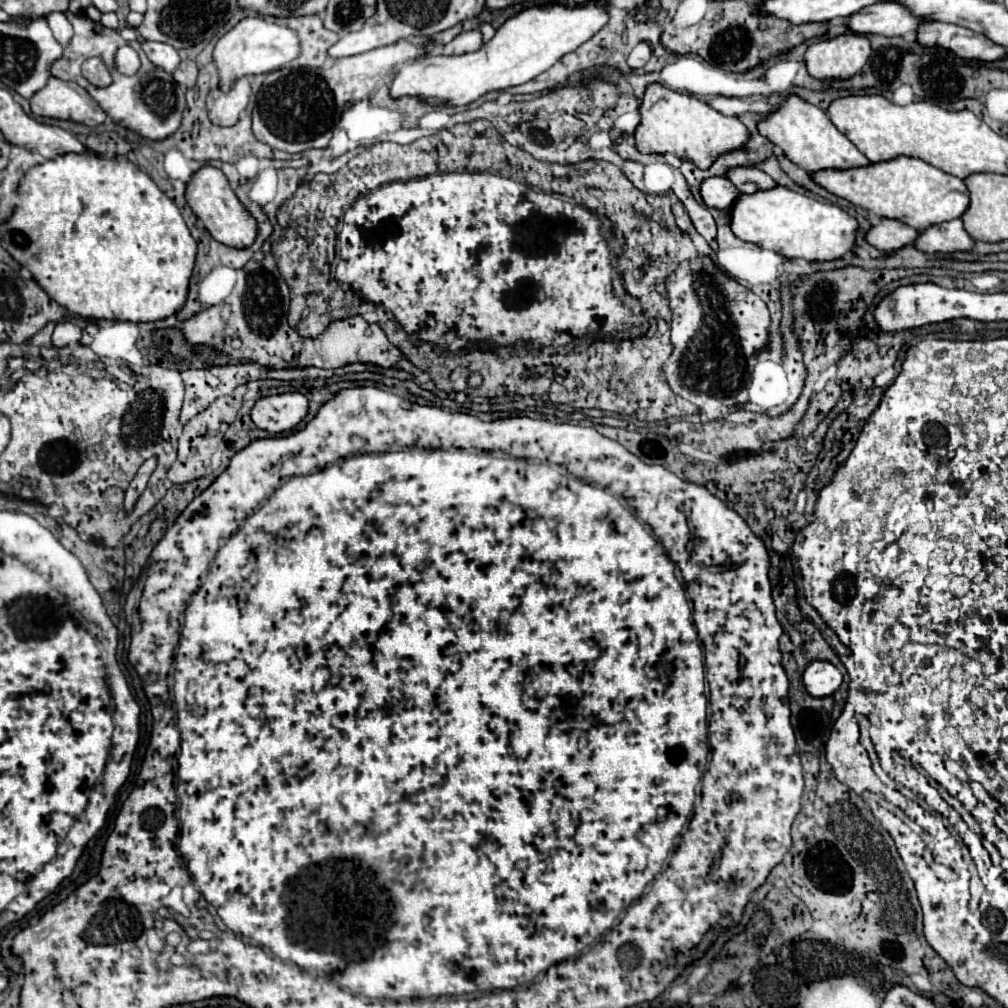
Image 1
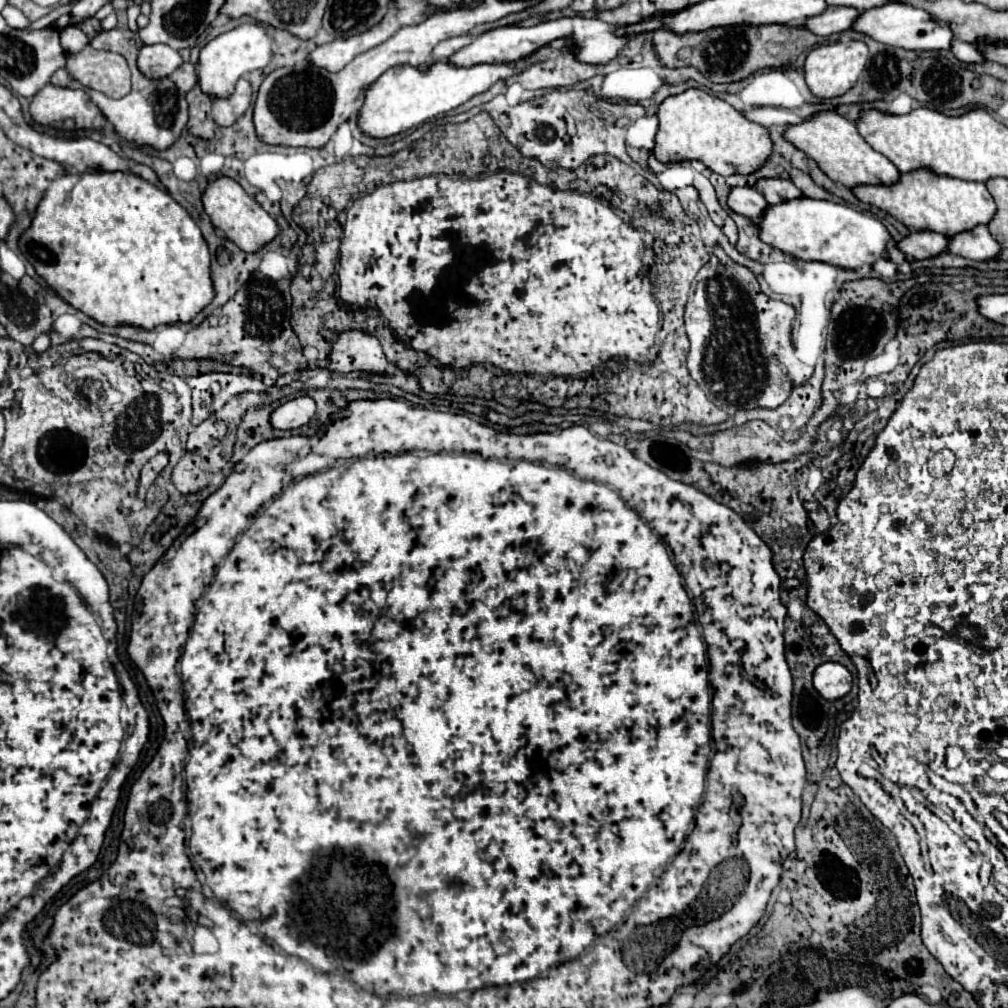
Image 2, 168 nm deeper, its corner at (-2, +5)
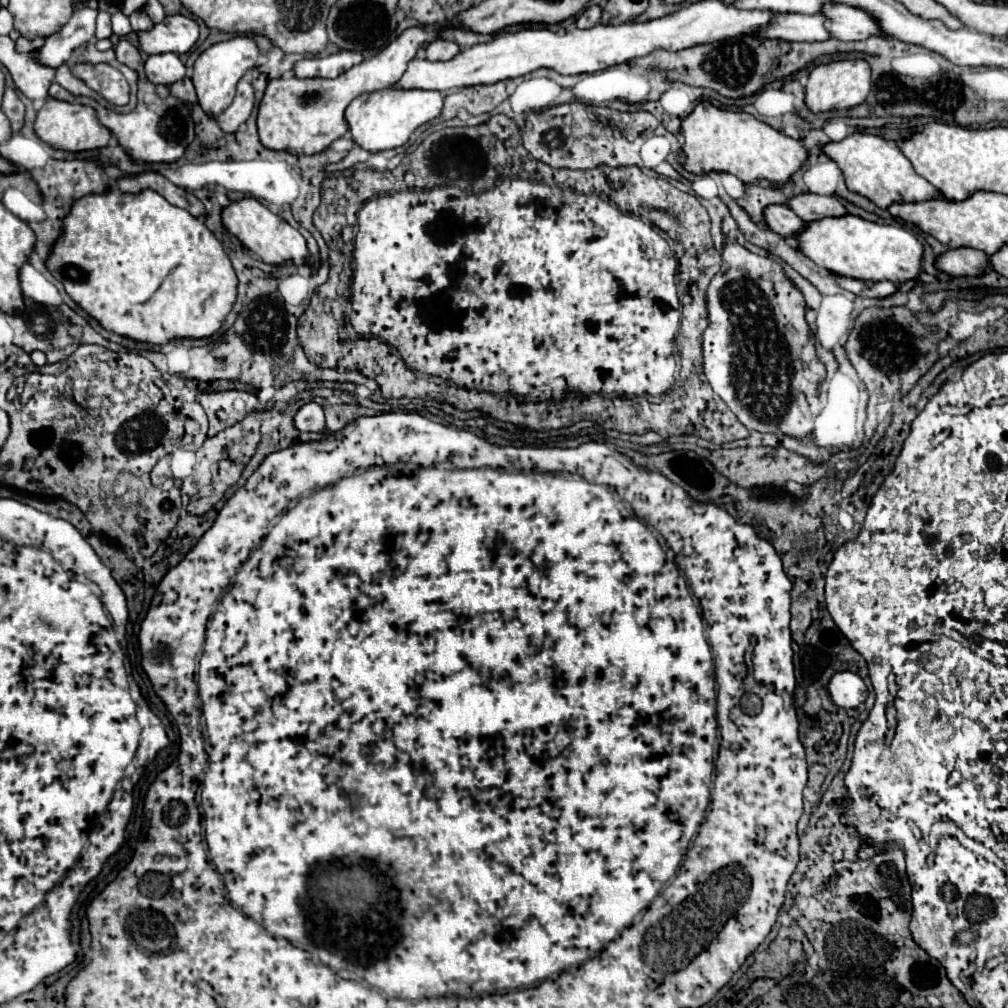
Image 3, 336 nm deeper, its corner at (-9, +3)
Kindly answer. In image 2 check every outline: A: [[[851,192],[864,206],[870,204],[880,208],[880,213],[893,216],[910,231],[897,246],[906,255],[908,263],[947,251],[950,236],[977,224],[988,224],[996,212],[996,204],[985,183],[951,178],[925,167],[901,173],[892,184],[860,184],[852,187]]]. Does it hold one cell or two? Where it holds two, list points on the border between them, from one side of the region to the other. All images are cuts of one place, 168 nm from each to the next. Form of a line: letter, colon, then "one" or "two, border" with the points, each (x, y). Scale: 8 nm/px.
A: two, border (910, 231), (912, 229), (929, 229), (943, 233), (948, 237)

